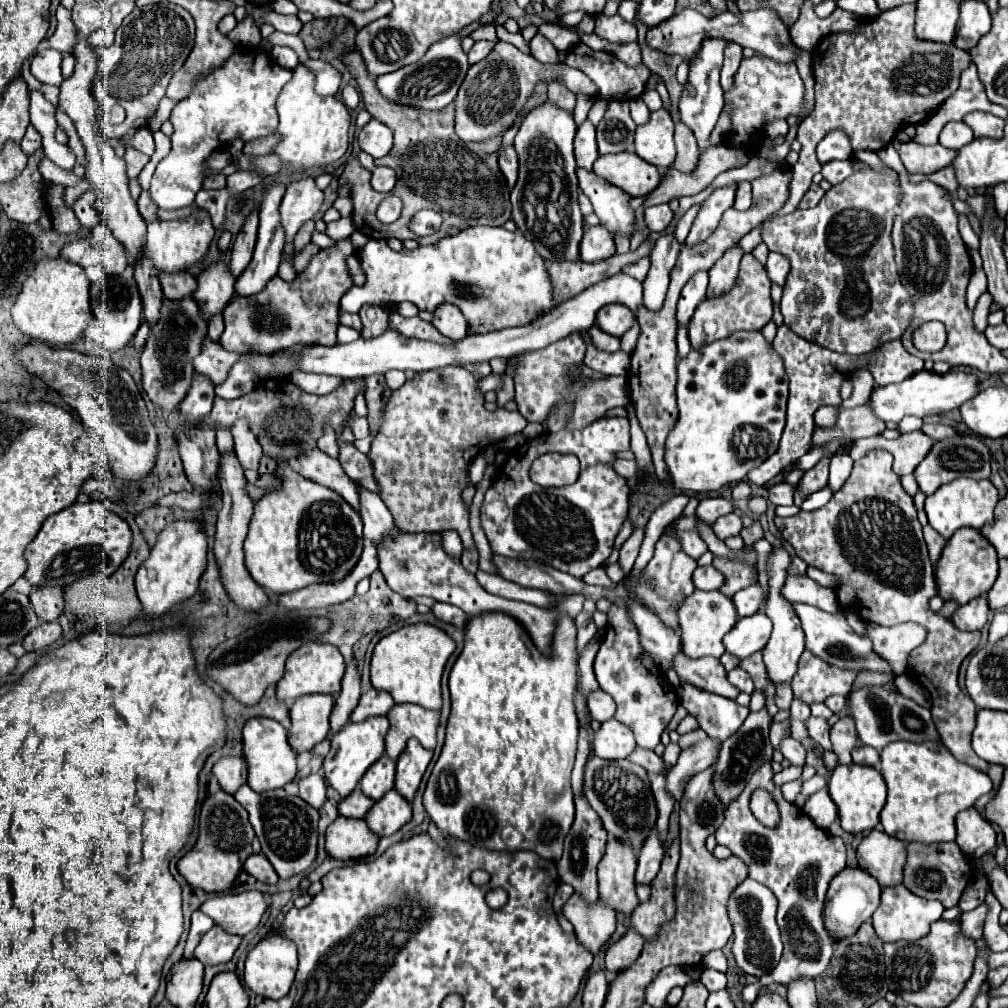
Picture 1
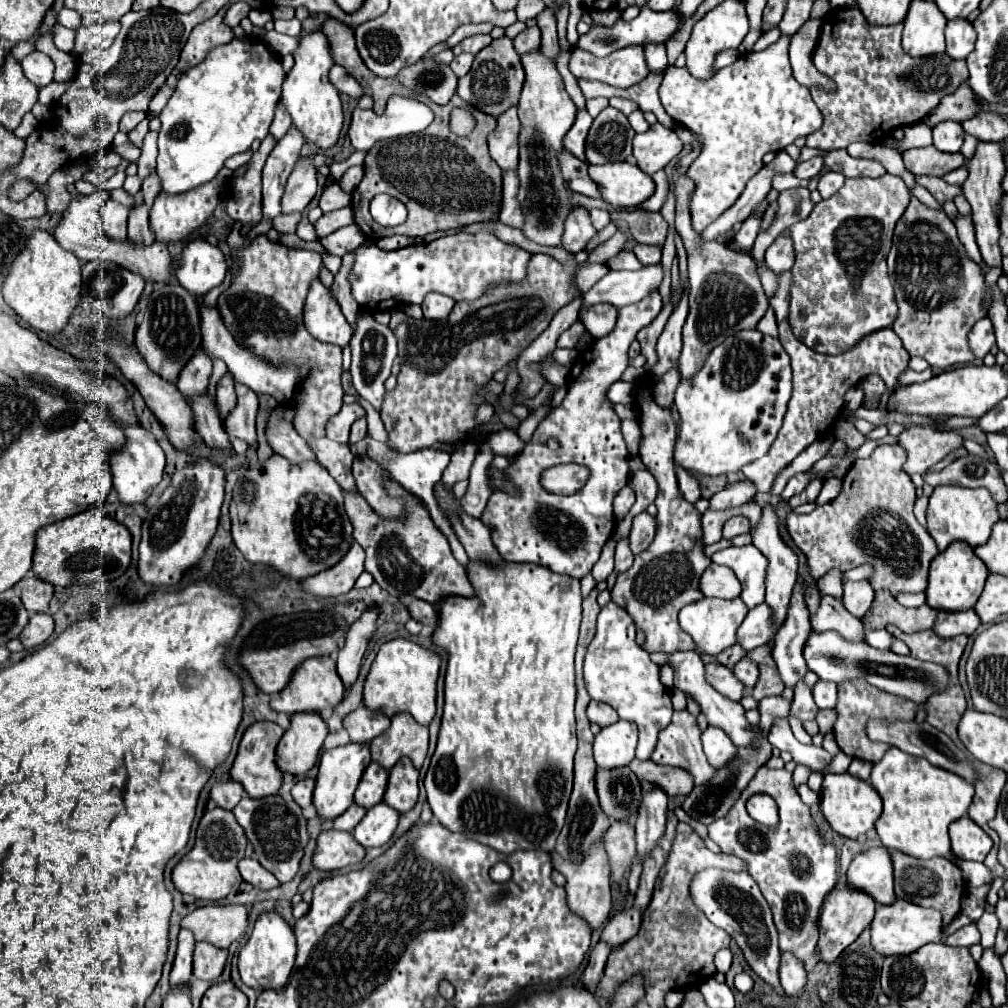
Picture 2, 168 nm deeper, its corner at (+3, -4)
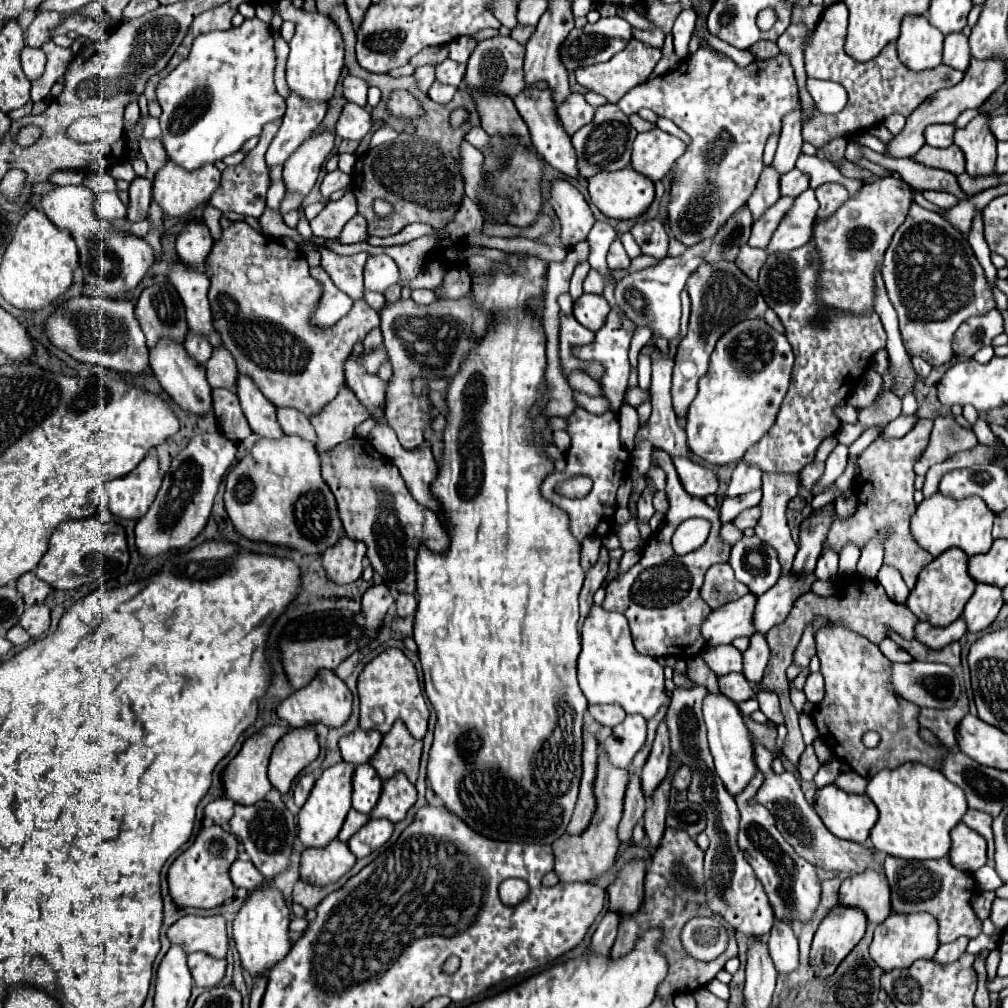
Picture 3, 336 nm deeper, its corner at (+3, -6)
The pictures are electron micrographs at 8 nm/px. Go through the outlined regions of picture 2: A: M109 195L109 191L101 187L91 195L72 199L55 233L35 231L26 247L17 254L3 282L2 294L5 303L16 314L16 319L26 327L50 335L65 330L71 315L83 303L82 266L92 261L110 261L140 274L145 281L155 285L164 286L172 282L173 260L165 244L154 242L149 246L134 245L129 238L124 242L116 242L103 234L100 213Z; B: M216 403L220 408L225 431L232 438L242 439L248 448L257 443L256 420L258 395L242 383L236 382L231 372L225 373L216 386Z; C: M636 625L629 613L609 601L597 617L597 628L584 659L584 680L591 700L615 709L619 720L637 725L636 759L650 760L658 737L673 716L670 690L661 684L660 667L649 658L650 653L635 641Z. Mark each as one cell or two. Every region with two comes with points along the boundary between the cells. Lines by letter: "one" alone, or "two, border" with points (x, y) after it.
A: two, border (54, 234), (54, 239), (83, 264)
B: two, border (236, 382), (234, 384), (236, 400), (223, 421)
C: one

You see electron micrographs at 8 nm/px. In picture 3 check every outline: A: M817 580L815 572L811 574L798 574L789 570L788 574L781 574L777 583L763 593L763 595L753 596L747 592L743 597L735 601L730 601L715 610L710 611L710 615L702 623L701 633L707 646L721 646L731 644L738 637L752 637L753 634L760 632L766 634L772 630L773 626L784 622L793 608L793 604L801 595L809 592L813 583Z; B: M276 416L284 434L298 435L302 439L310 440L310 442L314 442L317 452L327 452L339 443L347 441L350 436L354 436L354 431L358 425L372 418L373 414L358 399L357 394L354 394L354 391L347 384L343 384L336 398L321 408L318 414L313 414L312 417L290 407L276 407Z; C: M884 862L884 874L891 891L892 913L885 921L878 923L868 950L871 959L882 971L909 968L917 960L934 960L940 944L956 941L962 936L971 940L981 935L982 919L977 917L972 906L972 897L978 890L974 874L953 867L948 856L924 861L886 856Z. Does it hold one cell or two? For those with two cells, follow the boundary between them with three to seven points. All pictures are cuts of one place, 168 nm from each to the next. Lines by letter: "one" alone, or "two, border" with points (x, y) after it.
A: two, border (758, 598), (753, 607), (753, 626), (758, 631)
B: two, border (309, 417), (309, 423), (316, 434), (315, 442)
C: two, border (892, 912), (910, 913), (924, 911), (931, 914), (936, 919), (937, 940), (939, 944)

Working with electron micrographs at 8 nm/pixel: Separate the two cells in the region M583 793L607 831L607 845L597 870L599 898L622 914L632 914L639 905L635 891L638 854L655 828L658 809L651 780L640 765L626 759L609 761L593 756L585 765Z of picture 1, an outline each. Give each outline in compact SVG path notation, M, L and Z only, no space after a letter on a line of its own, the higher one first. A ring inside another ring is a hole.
M593 756L585 765L583 778L584 796L600 817L608 838L615 838L631 845L638 855L645 839L655 828L658 817L651 780L645 769L628 758L609 761Z
M608 838L597 870L599 898L622 914L632 914L639 905L635 891L637 862L631 845Z

